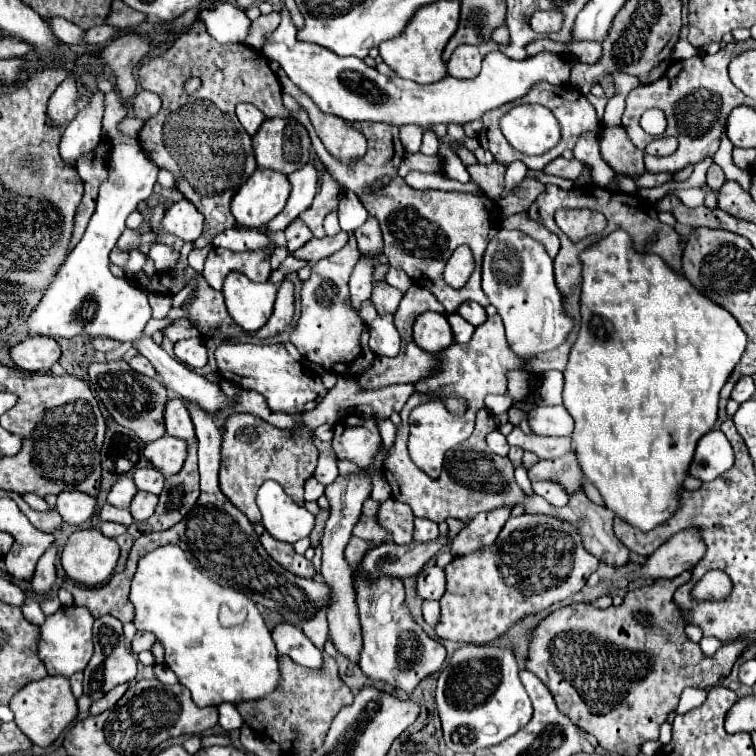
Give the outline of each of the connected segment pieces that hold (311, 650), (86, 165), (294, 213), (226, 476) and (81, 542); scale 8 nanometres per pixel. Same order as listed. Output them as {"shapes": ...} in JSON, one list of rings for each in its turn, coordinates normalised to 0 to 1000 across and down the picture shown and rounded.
{"shapes":[[[[368,827],[360,835],[360,845],[365,851],[365,858],[370,866],[381,866],[389,877],[407,882],[407,885],[426,885],[429,872],[426,861],[418,858],[418,853],[399,837],[397,829],[389,827]]],[[[132,184],[132,189],[114,205],[101,210],[101,226],[111,239],[111,261],[108,269],[101,276],[98,287],[98,306],[95,306],[95,319],[90,324],[90,332],[98,329],[98,324],[108,316],[114,298],[127,276],[127,255],[138,234],[143,234],[143,210],[146,210],[148,192],[143,184]]],[[[410,216],[381,231],[381,239],[386,245],[386,255],[378,274],[352,298],[357,308],[376,306],[402,276],[407,276],[407,271],[413,271],[413,263],[421,253],[421,226]]],[[[312,546],[307,552],[302,552],[302,562],[294,573],[294,618],[291,618],[291,647],[294,652],[320,676],[325,679],[325,684],[331,689],[344,689],[344,676],[339,668],[339,649],[344,647],[344,642],[354,634],[370,639],[376,644],[376,649],[394,665],[402,668],[402,639],[405,634],[413,631],[415,620],[418,620],[418,610],[421,610],[421,594],[413,583],[413,570],[410,567],[399,567],[397,573],[384,573],[384,570],[373,570],[360,565],[357,560],[352,560],[349,554],[331,549],[331,546]]],[[[130,700],[98,702],[82,729],[82,750],[87,761],[108,774],[135,774],[156,745],[159,726],[151,713],[138,710]]]]}

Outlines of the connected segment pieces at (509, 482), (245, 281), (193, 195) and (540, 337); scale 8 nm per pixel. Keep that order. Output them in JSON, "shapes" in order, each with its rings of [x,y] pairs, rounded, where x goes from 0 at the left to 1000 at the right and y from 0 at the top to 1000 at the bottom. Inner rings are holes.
{"shapes":[[[[548,517],[534,541],[529,544],[532,560],[524,567],[524,583],[516,591],[516,602],[508,612],[508,634],[519,647],[519,657],[542,668],[550,684],[566,684],[577,692],[585,692],[590,684],[627,684],[638,676],[651,676],[664,668],[685,668],[693,665],[696,657],[690,647],[680,636],[680,618],[672,604],[656,604],[643,586],[635,581],[635,544],[630,546],[630,567],[627,573],[603,594],[593,597],[585,618],[585,628],[579,634],[566,631],[558,620],[553,620],[537,594],[541,578],[540,546],[563,528],[574,528],[574,520],[553,520]]],[[[304,361],[296,372],[296,396],[302,417],[325,440],[336,440],[352,430],[362,409],[365,377],[357,372],[336,374],[320,361]]],[[[259,28],[249,44],[238,46],[228,65],[196,81],[183,94],[188,118],[206,123],[214,131],[214,144],[198,155],[185,173],[188,197],[206,213],[212,224],[222,224],[233,237],[233,250],[270,282],[270,308],[257,319],[257,329],[280,324],[280,316],[312,300],[312,290],[304,282],[304,263],[323,242],[325,213],[328,234],[339,224],[333,184],[320,171],[310,142],[320,134],[339,139],[352,155],[384,155],[370,139],[370,110],[354,89],[354,78],[320,57],[291,60],[286,57],[267,28]],[[262,102],[267,107],[259,123],[243,120],[243,107]]],[[[661,303],[648,319],[646,327],[640,332],[638,340],[638,382],[646,390],[648,401],[659,409],[659,417],[667,425],[669,433],[669,448],[672,456],[680,467],[685,467],[690,475],[701,475],[709,467],[717,464],[728,464],[733,459],[738,459],[749,443],[757,435],[757,422],[746,414],[743,409],[743,390],[735,382],[735,372],[733,372],[733,351],[728,337],[722,335],[720,324],[706,319],[701,311],[690,308],[690,306],[672,306],[672,303]]]]}

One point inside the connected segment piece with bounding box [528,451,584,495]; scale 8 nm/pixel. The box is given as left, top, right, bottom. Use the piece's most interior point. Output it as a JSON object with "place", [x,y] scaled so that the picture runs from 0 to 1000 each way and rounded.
{"place":[747,623]}

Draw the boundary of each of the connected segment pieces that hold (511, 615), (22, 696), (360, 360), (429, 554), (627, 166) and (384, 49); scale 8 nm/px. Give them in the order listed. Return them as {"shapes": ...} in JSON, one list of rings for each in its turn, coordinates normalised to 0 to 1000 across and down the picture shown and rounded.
{"shapes":[[[[693,679],[685,684],[675,684],[669,694],[664,697],[659,713],[646,721],[632,726],[630,731],[601,737],[590,750],[590,784],[582,792],[582,819],[574,829],[577,840],[582,845],[595,845],[595,848],[614,848],[614,851],[648,851],[656,843],[664,843],[680,824],[690,821],[698,813],[709,813],[712,808],[741,798],[759,784],[765,784],[778,763],[791,753],[791,739],[780,734],[770,713],[765,710],[767,705],[757,697],[757,692],[741,689],[728,681],[714,681],[714,679]]],[[[85,893],[74,896],[58,896],[53,901],[45,901],[26,911],[13,925],[13,938],[19,940],[19,956],[26,962],[26,967],[40,975],[45,985],[63,988],[77,978],[77,972],[101,951],[103,933],[93,914],[93,898]]],[[[463,313],[455,329],[413,351],[413,361],[397,382],[399,414],[384,440],[384,451],[392,456],[399,472],[444,496],[479,496],[497,475],[497,467],[487,459],[487,430],[466,409],[460,388],[460,366],[474,340],[476,332],[471,327],[471,316]]],[[[579,708],[577,716],[545,716],[540,721],[524,721],[521,716],[492,726],[481,737],[481,755],[489,763],[521,761],[521,763],[540,763],[550,761],[587,721],[593,718],[593,708]]],[[[799,168],[794,176],[796,210],[815,226],[828,231],[852,229],[852,202],[833,187],[823,168]]],[[[574,1],[569,7],[556,9],[526,49],[503,57],[500,65],[508,83],[519,89],[526,97],[526,102],[534,102],[550,110],[587,104],[590,86],[585,83],[585,67],[593,52],[603,44],[606,25],[608,25],[608,1]]]]}

